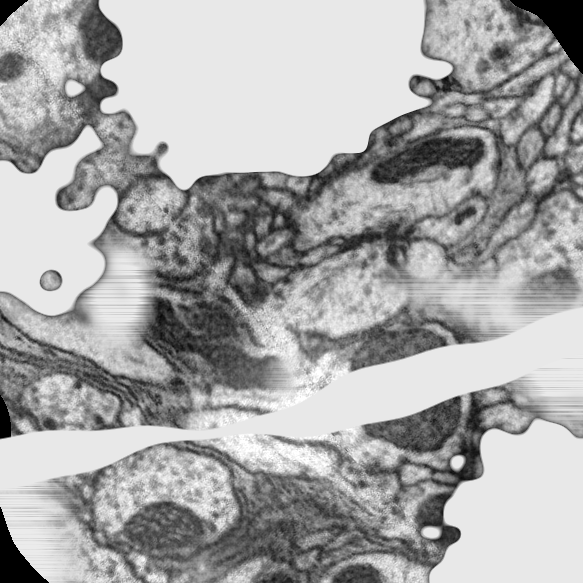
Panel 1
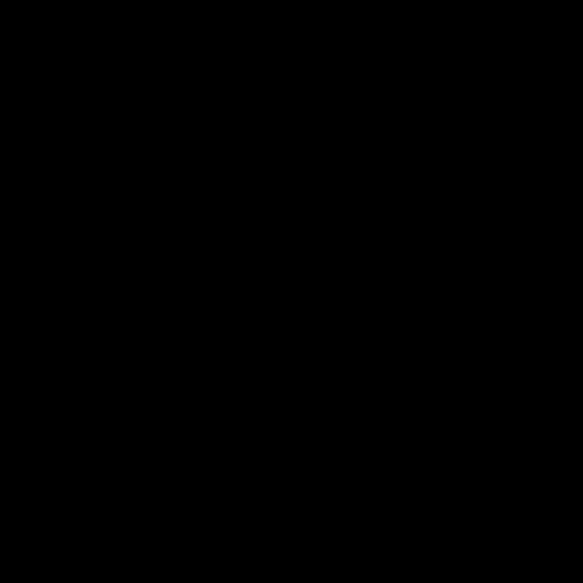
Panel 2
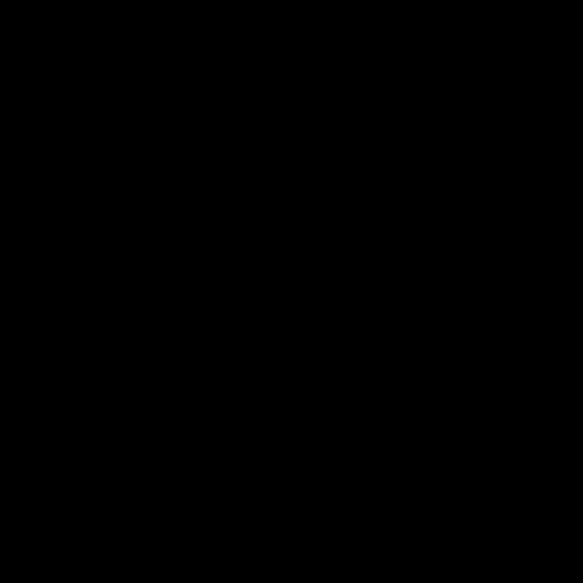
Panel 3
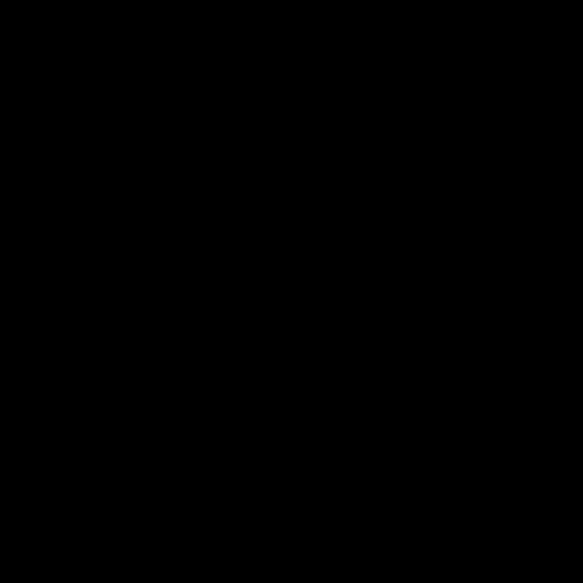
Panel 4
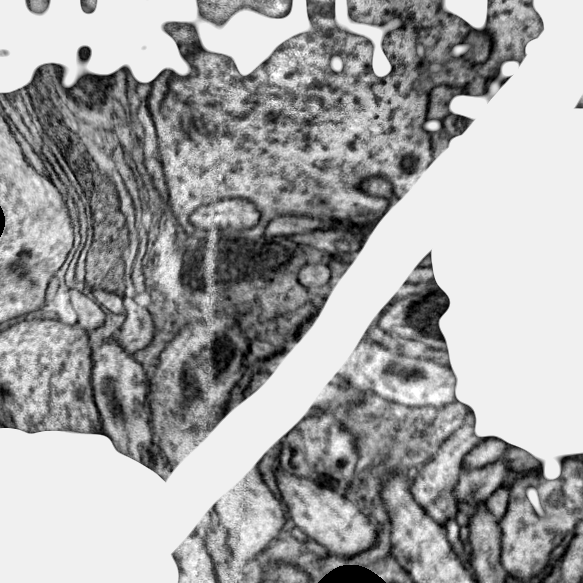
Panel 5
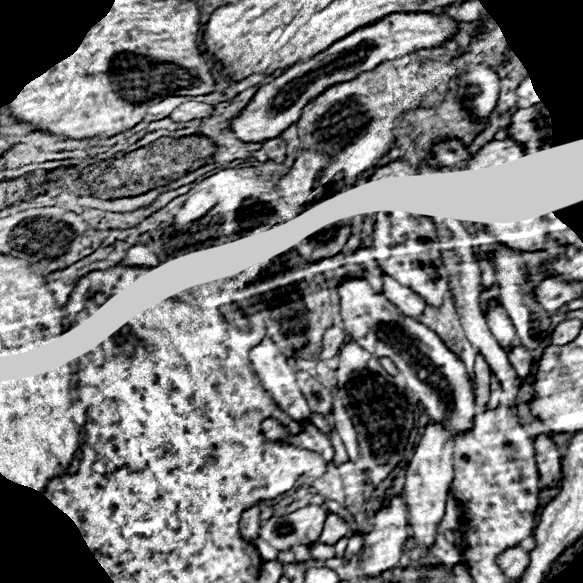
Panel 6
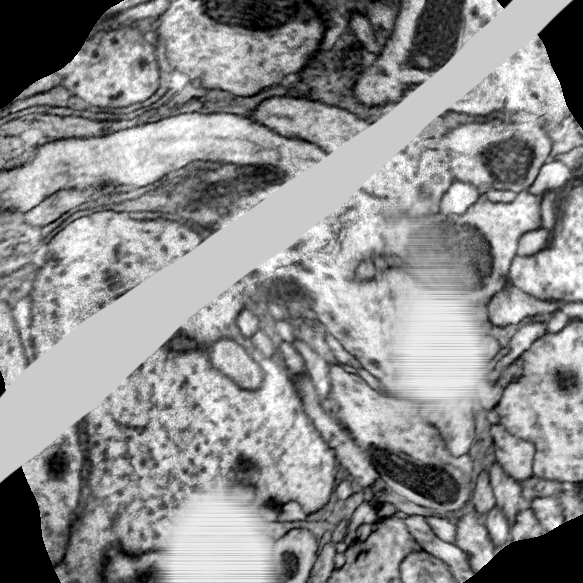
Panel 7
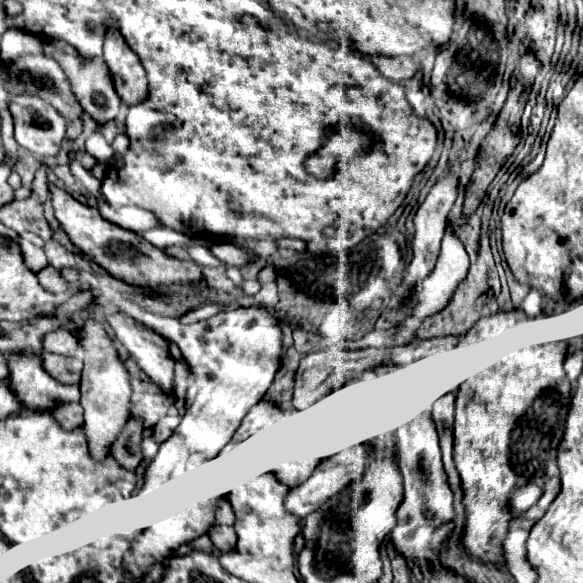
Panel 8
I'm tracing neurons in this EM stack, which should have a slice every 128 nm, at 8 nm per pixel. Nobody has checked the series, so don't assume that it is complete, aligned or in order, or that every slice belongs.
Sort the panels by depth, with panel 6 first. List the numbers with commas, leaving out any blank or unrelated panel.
6, 5, 8, 7, 1

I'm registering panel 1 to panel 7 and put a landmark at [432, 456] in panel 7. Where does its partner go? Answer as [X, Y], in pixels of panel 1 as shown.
[459, 175]

